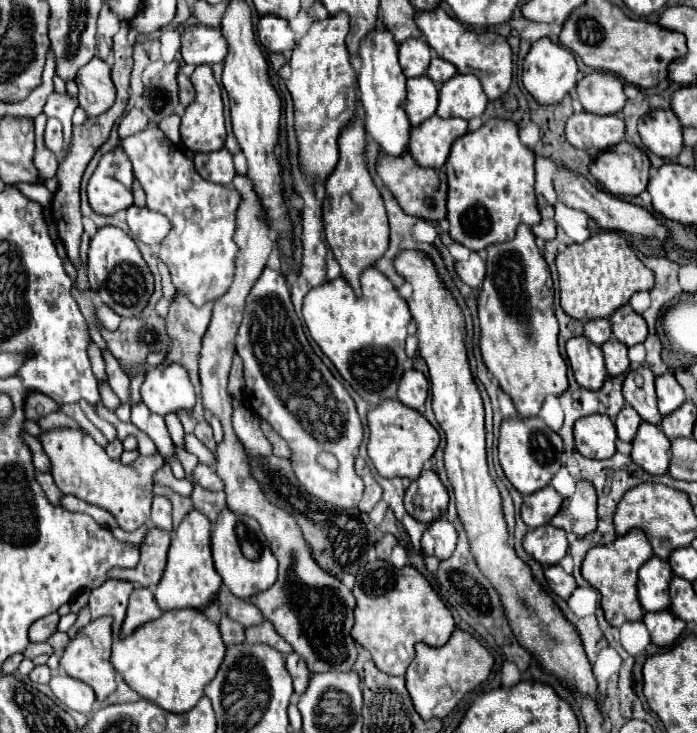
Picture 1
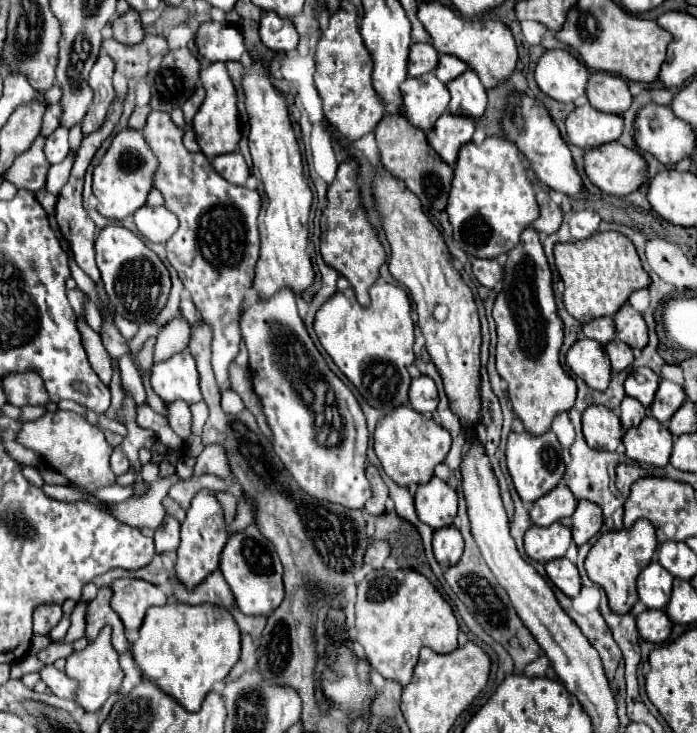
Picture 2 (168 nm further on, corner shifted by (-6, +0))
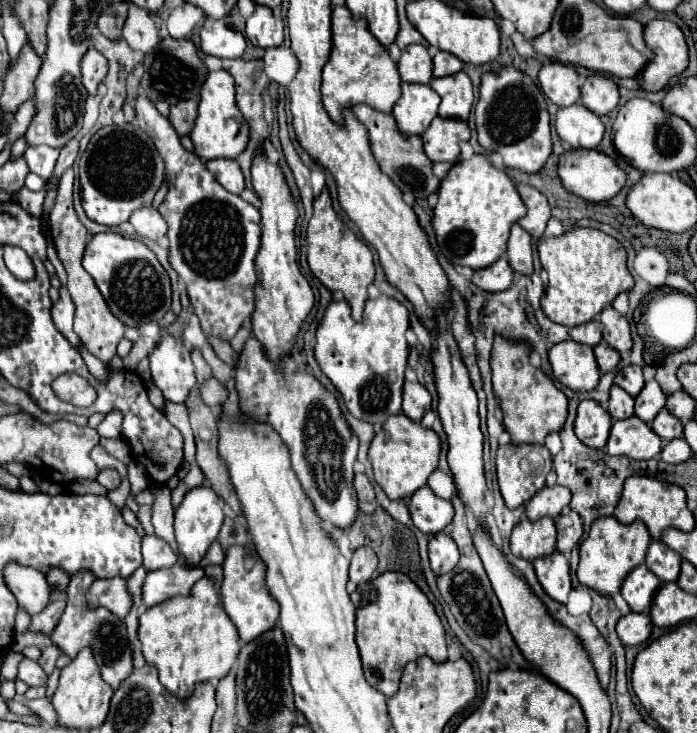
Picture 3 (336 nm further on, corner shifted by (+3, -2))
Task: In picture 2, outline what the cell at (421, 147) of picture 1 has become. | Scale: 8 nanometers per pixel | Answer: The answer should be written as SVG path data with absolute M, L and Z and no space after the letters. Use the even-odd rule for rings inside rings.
M442 114L434 128L428 132L430 146L438 152L438 156L450 166L458 158L458 150L472 140L474 134L474 118L458 116L458 114Z

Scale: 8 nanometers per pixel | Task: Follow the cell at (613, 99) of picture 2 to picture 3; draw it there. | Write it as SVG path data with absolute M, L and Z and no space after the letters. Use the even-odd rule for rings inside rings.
M591 74L581 88L581 102L597 116L605 116L619 104L617 84L601 74Z

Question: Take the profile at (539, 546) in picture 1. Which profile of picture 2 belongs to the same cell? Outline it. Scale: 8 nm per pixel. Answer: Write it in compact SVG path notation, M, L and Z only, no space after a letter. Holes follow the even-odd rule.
M554 522L552 526L530 526L524 534L524 550L536 562L550 562L554 558L562 558L572 544L572 532Z

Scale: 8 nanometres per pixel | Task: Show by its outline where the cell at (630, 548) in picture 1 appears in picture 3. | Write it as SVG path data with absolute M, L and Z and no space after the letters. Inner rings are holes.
M615 518L595 520L589 536L583 540L579 548L579 568L577 568L579 582L587 588L601 592L601 596L613 598L615 594L619 594L625 576L645 560L649 542L651 536L645 530L645 524L641 524L641 520L635 520L633 524L621 524Z

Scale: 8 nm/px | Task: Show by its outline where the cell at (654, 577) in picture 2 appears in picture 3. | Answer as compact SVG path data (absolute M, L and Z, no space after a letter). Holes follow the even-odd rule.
M641 564L625 578L621 586L621 596L629 604L631 612L649 612L649 604L653 602L659 586L661 580L645 564Z

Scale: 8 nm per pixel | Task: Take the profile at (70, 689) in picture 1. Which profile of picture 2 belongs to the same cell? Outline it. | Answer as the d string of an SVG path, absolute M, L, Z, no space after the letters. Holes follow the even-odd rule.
M44 666L40 672L40 680L58 696L58 698L66 698L66 700L74 700L74 690L76 690L76 682L70 680L64 672L56 670L54 666Z

